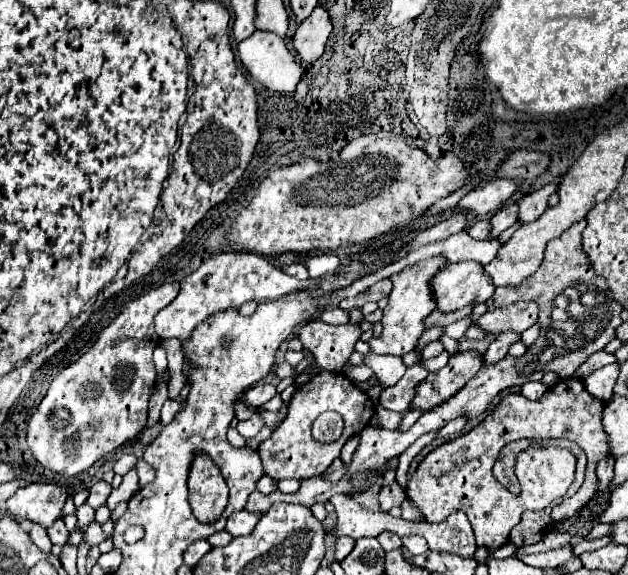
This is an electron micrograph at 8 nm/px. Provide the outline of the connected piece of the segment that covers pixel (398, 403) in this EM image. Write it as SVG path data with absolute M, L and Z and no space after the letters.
M421 363L409 367L397 385L387 387L387 389L383 391L383 395L381 395L381 405L387 407L387 409L391 409L391 411L399 411L399 413L407 411L407 407L409 407L409 403L411 403L411 397L415 395L415 387L417 387L427 375L429 375L429 371L427 371Z

